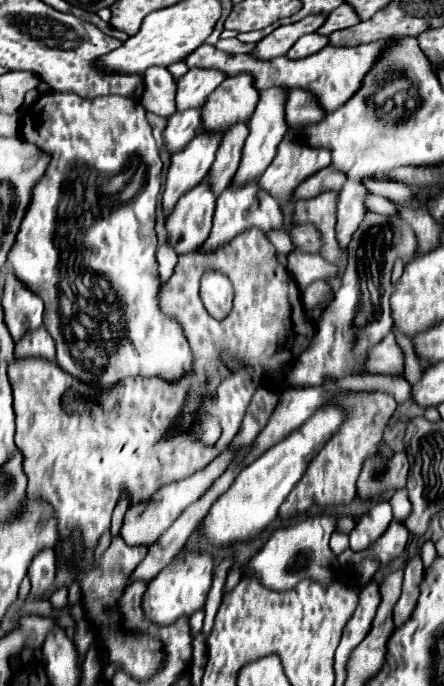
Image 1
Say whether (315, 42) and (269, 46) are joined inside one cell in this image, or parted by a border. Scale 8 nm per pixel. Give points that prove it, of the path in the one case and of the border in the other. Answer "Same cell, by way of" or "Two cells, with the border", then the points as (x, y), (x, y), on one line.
Two cells, with the border (287, 56), (288, 51), (292, 48), (292, 45), (295, 45), (296, 41), (300, 37), (303, 37), (308, 33), (318, 32)

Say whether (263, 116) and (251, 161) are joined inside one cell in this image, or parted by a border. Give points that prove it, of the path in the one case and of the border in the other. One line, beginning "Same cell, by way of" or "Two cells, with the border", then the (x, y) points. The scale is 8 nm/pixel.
Same cell, by way of (259, 139)

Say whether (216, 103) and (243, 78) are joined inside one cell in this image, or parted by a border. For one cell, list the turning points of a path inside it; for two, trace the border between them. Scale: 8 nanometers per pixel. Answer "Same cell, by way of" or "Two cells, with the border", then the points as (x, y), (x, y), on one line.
Same cell, by way of (218, 107), (239, 107)

